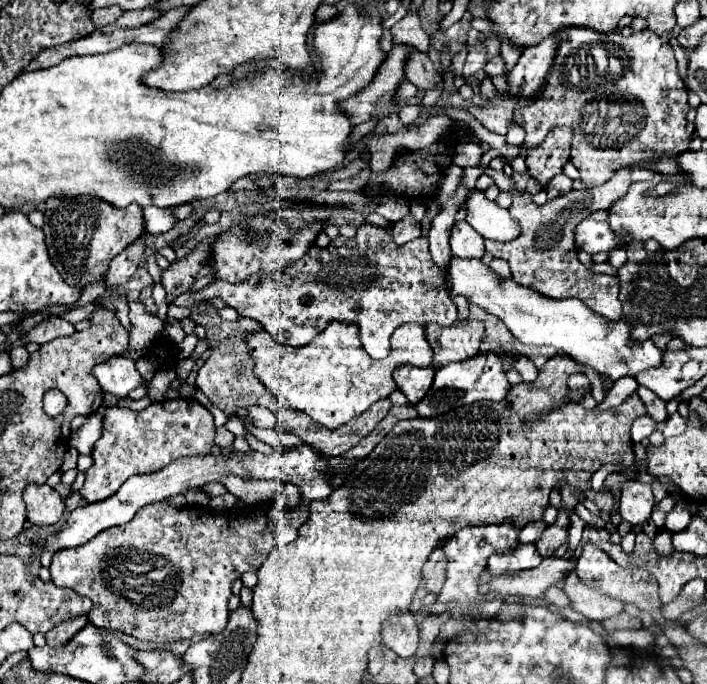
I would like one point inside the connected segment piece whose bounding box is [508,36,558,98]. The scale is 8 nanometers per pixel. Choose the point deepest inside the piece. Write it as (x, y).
(528, 75)

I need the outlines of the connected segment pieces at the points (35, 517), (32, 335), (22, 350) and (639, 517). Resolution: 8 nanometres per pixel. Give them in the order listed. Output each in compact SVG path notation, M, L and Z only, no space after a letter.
M28 484L24 488L24 502L28 508L28 520L36 526L56 524L64 514L64 500L48 484Z
M50 316L22 336L26 338L26 344L30 344L30 342L46 344L58 336L68 336L68 334L74 334L74 324L70 324L68 320L64 320L60 316Z
M14 346L14 348L12 348L8 354L10 354L12 364L14 364L16 368L26 366L26 364L28 364L28 360L30 360L30 352L26 350L26 346Z
M622 482L620 484L620 516L632 526L642 526L652 512L654 496L650 484Z

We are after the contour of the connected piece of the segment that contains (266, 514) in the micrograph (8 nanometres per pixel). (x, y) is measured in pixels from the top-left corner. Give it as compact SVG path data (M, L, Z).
M154 502L154 504L148 504L144 508L140 508L136 512L136 516L124 524L124 526L116 526L116 528L108 528L104 532L100 532L98 536L94 536L90 542L78 546L78 548L66 548L66 550L58 550L54 556L52 556L52 564L50 564L50 574L52 574L52 580L56 580L56 586L62 586L62 588L72 588L76 590L78 594L82 596L88 596L94 604L92 612L90 612L90 622L98 628L108 628L108 630L118 630L118 632L124 632L124 634L130 634L130 636L136 636L138 640L146 640L146 642L158 642L158 644L166 644L170 640L178 640L178 638L192 638L194 634L216 634L216 632L222 632L228 624L228 598L232 594L232 582L236 578L240 578L244 572L248 570L256 570L264 560L266 556L270 554L270 550L276 546L276 534L274 530L278 526L286 528L286 542L294 540L296 538L296 528L304 522L308 510L306 506L304 508L294 508L294 510L276 510L274 506L270 508L254 508L250 510L250 518L244 518L244 510L242 512L236 512L236 510L230 510L230 512L212 512L208 508L196 508L196 506L188 506L188 508L180 508L176 510L174 506L170 506L168 502Z

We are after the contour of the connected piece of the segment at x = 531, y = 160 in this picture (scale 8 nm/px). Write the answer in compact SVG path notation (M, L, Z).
M556 126L548 132L540 146L530 148L526 166L530 170L530 176L536 178L542 186L546 186L550 178L560 174L564 164L570 160L572 132L574 130L568 126Z

